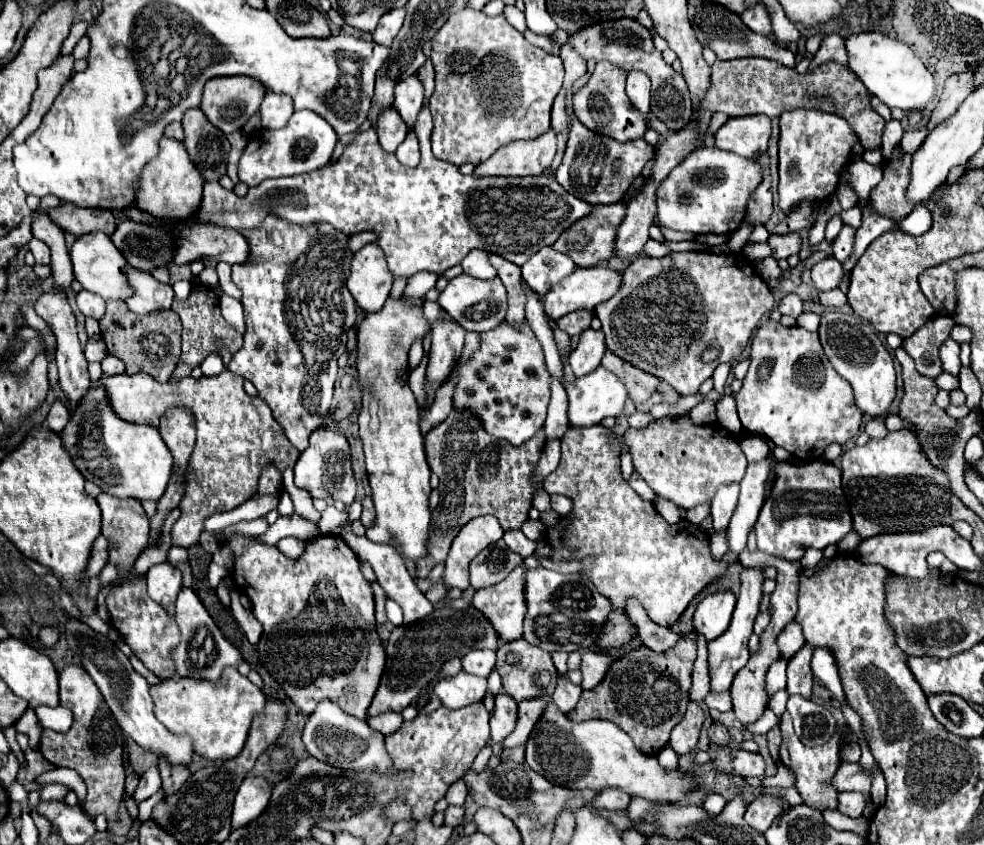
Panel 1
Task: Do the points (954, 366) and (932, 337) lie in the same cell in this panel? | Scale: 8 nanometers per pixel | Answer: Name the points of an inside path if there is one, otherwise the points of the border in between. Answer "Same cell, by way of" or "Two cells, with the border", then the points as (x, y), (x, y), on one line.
Two cells, with the border (943, 371), (939, 355), (939, 347), (943, 345), (944, 340), (947, 340), (949, 337)

